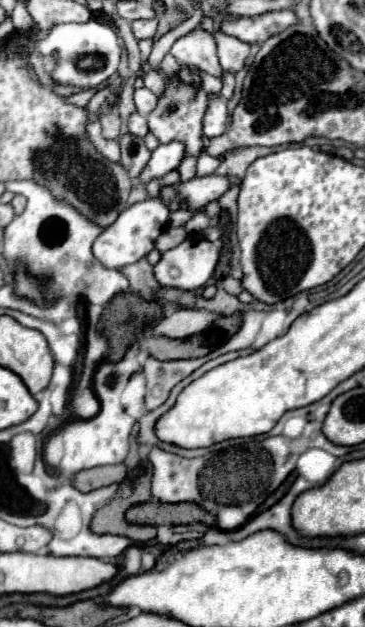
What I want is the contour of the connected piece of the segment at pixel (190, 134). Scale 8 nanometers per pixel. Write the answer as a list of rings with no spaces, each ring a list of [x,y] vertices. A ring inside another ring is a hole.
[[[183,65],[175,77],[167,79],[163,95],[159,95],[157,107],[149,113],[149,131],[161,141],[181,141],[185,143],[185,157],[199,157],[203,151],[203,115],[207,111],[207,101],[213,95],[219,95],[221,91],[221,79],[215,75],[209,75],[205,71],[199,71],[193,65]],[[193,75],[199,75],[199,83],[195,85]]]

